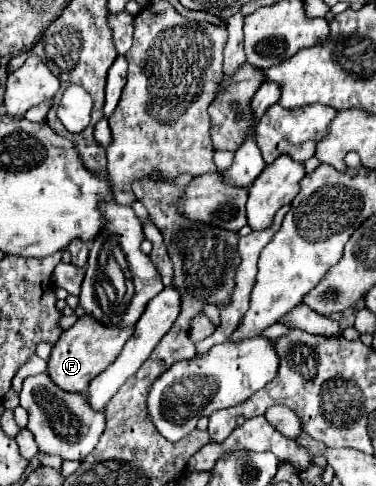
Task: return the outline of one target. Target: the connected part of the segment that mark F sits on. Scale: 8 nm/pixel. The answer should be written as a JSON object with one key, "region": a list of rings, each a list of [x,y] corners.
{"region":[[[90,316],[78,318],[76,324],[62,332],[58,342],[52,346],[52,354],[48,358],[48,376],[66,392],[86,392],[86,384],[118,358],[132,332],[132,328],[106,328],[96,320],[90,320]]]}

